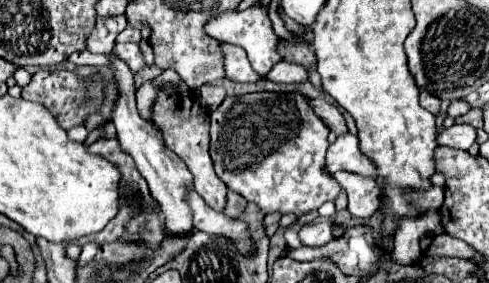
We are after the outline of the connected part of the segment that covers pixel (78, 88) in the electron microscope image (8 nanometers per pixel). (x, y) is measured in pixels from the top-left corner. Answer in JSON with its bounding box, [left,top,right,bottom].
[23,70,103,130]

